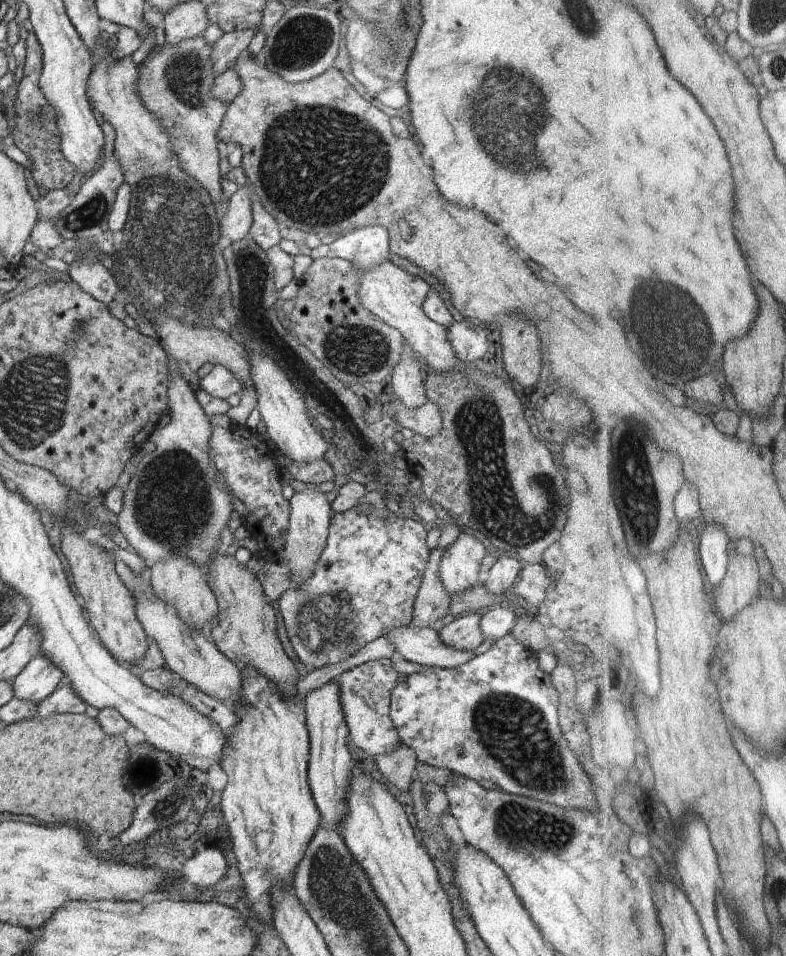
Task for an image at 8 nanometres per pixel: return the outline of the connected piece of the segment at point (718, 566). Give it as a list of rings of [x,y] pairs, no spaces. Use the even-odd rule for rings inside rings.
[[[710,524],[700,542],[703,564],[714,588],[728,578],[730,572],[730,534],[722,524]]]

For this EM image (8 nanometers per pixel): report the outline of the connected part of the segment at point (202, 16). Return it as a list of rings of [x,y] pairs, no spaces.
[[[187,1],[164,14],[164,40],[174,47],[184,40],[200,37],[209,27],[207,11],[199,1]]]

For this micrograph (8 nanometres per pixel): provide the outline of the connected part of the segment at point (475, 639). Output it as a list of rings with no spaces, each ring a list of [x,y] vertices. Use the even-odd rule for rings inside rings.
[[[476,611],[467,616],[456,617],[440,631],[442,644],[456,650],[474,650],[484,642],[484,634],[480,630],[481,616]]]

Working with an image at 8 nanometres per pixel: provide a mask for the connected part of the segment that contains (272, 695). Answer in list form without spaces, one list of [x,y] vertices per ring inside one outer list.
[[[330,664],[309,672],[305,678],[300,678],[294,693],[282,692],[250,666],[241,670],[240,699],[232,707],[238,724],[228,730],[219,762],[227,774],[220,808],[230,827],[232,850],[246,886],[246,900],[259,918],[254,922],[259,930],[272,925],[272,888],[280,882],[293,884],[306,846],[319,827],[321,815],[307,776],[306,696],[339,676],[345,667],[345,664]]]

